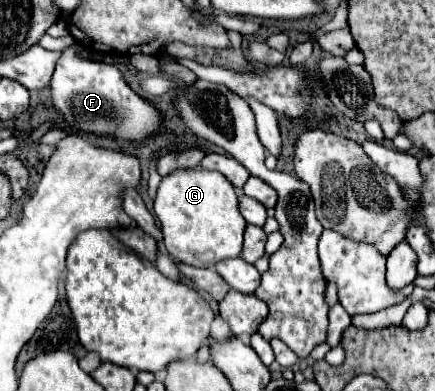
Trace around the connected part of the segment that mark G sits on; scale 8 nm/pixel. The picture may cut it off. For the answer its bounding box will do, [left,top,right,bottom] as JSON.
[155,169,247,267]

